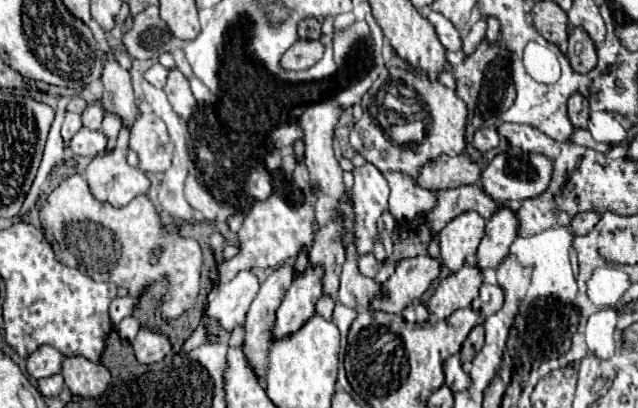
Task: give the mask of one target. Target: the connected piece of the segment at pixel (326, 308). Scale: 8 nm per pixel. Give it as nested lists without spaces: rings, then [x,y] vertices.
[[[322,296],[322,298],[318,300],[318,304],[316,304],[316,314],[324,316],[326,320],[330,320],[332,310],[334,310],[334,300],[332,300],[330,296]]]

